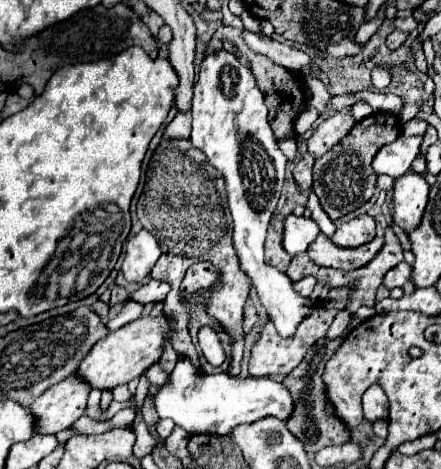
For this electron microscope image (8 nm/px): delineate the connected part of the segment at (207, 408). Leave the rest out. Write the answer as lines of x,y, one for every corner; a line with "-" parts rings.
180,357
168,381
152,395
152,403
160,419
172,419
188,435
228,435
232,427
254,423
266,415
286,421
292,413
292,397
288,389
272,377
230,377
226,373
200,375
190,359

